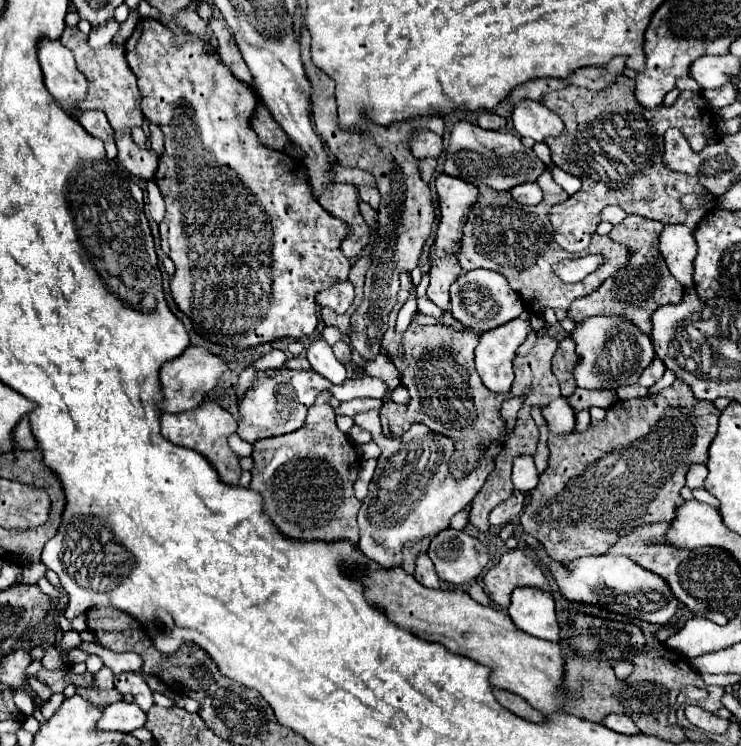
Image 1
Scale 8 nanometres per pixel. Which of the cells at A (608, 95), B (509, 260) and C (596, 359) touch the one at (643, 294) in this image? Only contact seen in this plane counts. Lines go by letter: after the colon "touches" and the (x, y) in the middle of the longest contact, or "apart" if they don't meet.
A: touches (647, 217)
B: touches (610, 275)
C: touches (618, 316)

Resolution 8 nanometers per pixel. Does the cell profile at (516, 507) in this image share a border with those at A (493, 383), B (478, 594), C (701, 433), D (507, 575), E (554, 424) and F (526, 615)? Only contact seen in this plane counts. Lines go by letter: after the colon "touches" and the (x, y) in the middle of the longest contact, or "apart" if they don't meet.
A: apart
B: apart
C: touches (524, 506)
D: apart
E: apart
F: apart

